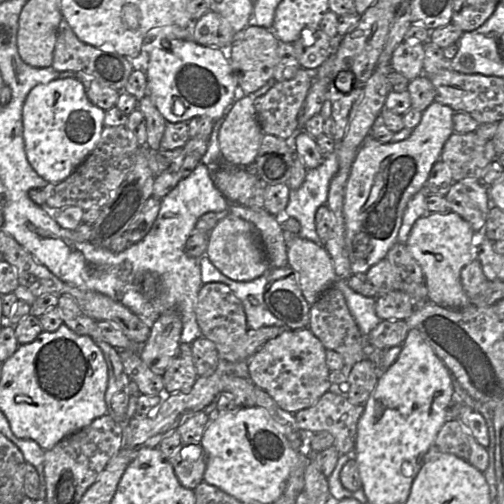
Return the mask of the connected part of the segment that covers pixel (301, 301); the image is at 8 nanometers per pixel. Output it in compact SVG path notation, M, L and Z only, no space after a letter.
M270 268L265 287L265 303L271 313L290 330L307 328L310 305L304 298L292 268Z

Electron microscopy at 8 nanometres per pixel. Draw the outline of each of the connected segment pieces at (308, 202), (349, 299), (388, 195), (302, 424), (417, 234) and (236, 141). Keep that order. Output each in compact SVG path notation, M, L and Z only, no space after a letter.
M336 149L324 156L320 166L307 169L305 180L298 189L290 189L284 215L299 221L299 237L320 243L315 227L315 213L320 206L327 203L329 184L338 169Z
M336 280L335 286L343 294L349 312L354 318L361 334L366 337L381 319L376 315L376 297L365 297L359 292L353 291L347 284L347 280Z
M433 101L423 112L419 125L406 140L380 143L367 137L357 150L350 169L344 193L345 245L352 274L363 276L386 255L397 242L403 214L410 199L424 190L433 165L440 159L445 142L454 133L454 111L446 105Z
M327 391L309 408L294 414L299 429L305 434L329 432L340 455L353 453L357 423L364 406L352 404L347 397Z
M448 211L426 213L413 225L407 249L423 270L428 290L428 301L451 309L462 309L470 304L463 290L460 273L474 258L474 244L478 235L460 215Z
M245 96L235 100L223 118L218 134L221 158L236 166L252 165L263 134L254 99Z

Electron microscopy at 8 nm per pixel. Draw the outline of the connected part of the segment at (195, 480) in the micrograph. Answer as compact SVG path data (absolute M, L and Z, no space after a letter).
M181 443L180 448L168 460L184 487L194 490L204 480L205 454L200 444Z

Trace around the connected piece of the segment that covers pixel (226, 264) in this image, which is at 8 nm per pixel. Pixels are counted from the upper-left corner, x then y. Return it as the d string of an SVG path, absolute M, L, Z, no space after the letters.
M220 213L221 219L209 234L206 255L228 278L235 281L251 281L269 269L267 257L254 225L230 213Z

